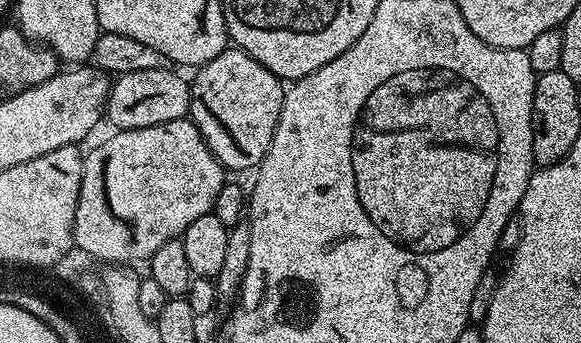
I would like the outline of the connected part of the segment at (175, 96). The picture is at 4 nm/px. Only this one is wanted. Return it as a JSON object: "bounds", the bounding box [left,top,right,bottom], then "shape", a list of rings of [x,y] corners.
{"bounds":[105,68,191,131],"shape":[[[175,68],[149,72],[125,72],[111,83],[108,92],[105,118],[115,125],[116,131],[149,128],[153,124],[165,124],[169,120],[188,117],[191,109],[191,87]]]}

